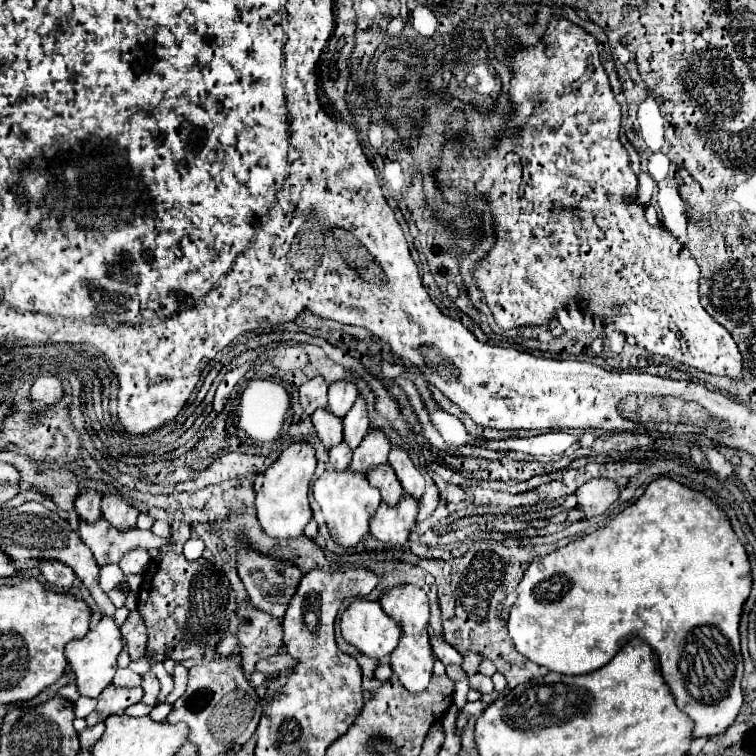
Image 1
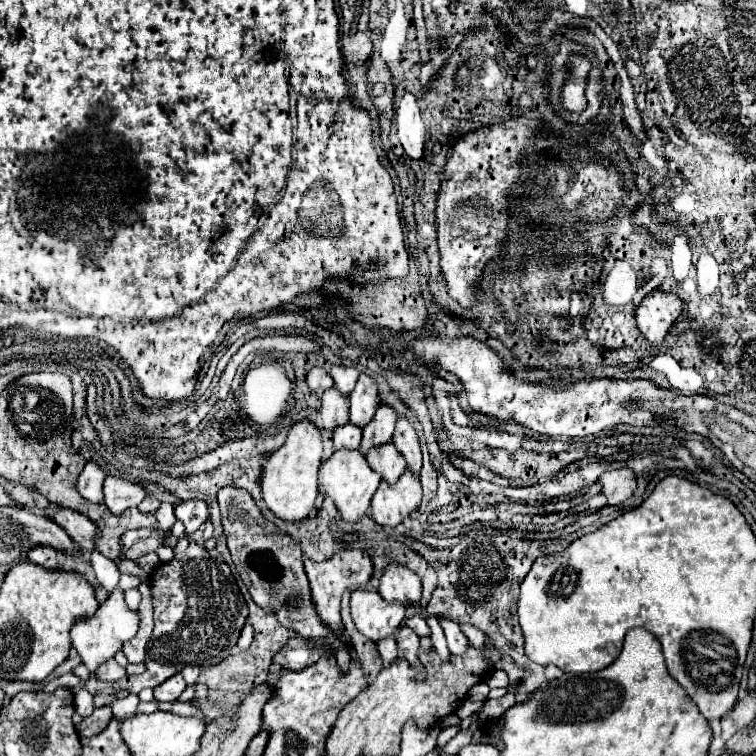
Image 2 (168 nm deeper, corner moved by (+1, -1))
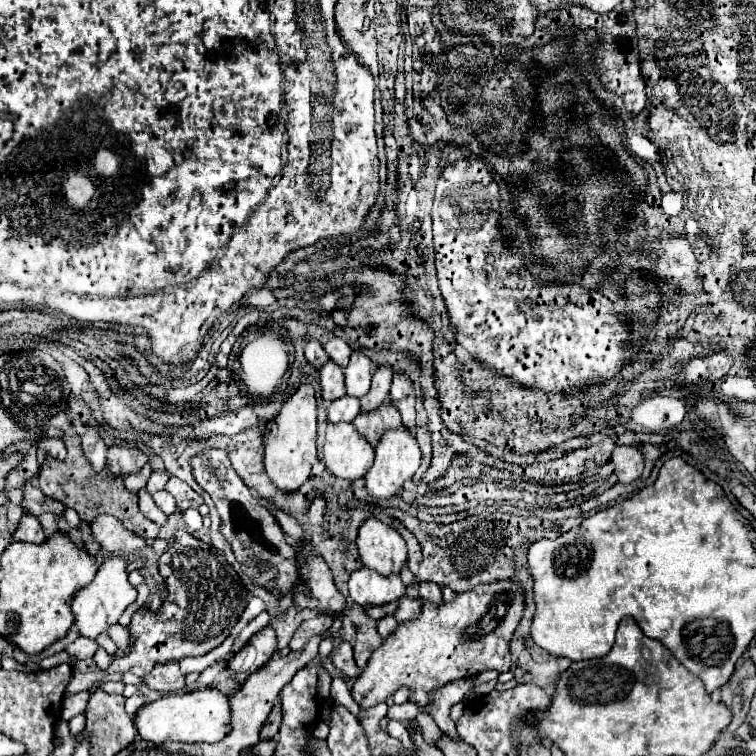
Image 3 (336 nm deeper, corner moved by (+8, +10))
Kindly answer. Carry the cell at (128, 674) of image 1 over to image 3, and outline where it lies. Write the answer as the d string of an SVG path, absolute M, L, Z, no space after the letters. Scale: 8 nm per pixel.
M76 638L76 640L66 648L66 652L68 652L70 656L80 658L80 660L92 658L92 656L96 654L96 650L98 650L98 644L96 644L94 640L86 640L86 638Z

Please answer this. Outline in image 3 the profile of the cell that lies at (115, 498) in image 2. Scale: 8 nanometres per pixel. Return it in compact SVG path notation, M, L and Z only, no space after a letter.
M112 446L106 456L106 468L110 470L110 478L128 478L142 470L148 462L148 456L132 446Z

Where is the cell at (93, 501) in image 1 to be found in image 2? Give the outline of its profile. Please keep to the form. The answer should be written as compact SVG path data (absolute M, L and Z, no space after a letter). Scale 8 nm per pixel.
M87 461L85 469L79 475L77 481L77 491L91 503L103 503L103 481L105 481L105 471L97 461Z

